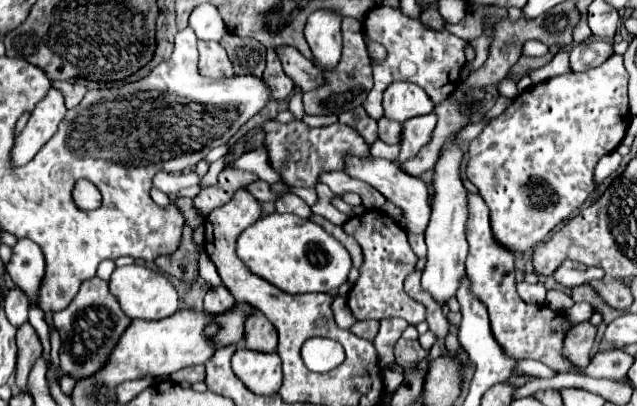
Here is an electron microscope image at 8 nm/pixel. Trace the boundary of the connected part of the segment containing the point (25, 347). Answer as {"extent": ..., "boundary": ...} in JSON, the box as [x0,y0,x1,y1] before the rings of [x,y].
{"extent":[16,324,42,390],"boundary":[[[26,324],[26,326],[18,326],[16,332],[16,346],[18,346],[18,364],[16,364],[16,384],[20,390],[28,390],[26,388],[26,380],[28,374],[32,370],[34,360],[42,354],[42,344],[38,340],[36,330]]]}

